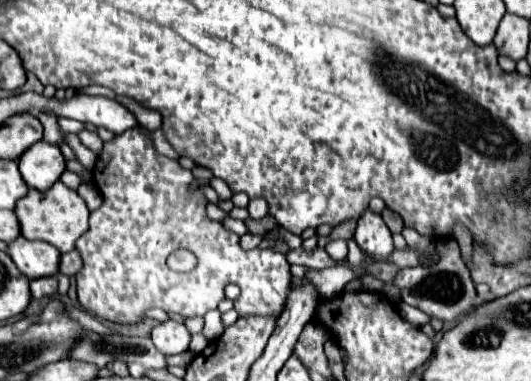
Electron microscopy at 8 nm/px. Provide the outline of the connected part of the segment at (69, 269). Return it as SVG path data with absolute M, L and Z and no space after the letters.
M73 249L73 251L69 251L69 253L63 253L61 255L61 265L59 265L59 273L63 273L63 275L75 275L79 269L81 269L81 265L83 265L83 261L81 261L81 255L79 255L79 251L77 249Z

